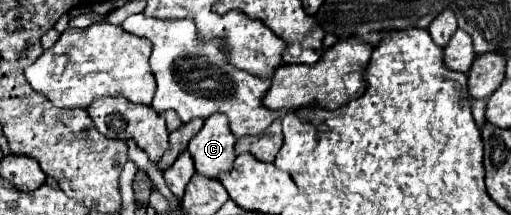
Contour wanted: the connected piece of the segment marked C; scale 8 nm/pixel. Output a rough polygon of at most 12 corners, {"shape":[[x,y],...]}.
{"shape":[[212,114],[190,140],[196,172],[218,178],[234,164],[236,138]]}

